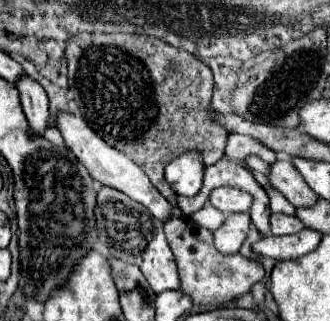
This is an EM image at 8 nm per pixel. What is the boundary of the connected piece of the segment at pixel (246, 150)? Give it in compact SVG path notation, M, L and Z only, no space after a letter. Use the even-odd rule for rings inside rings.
M238 134L228 136L225 154L232 159L243 161L246 159L246 155L256 155L269 165L277 159L274 151L265 147L256 139Z

